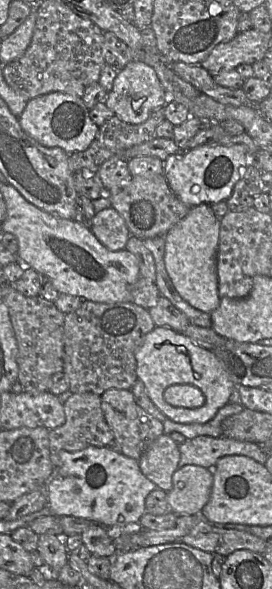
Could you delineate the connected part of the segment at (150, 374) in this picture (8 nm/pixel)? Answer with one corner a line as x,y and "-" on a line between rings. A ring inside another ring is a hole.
156,326
146,335
143,344
135,353
135,358
138,379
144,383
148,396
157,408
174,422
207,423
229,402
234,382
222,363
213,351
195,344
182,332
-
177,384
190,384
199,388
206,399
204,405
198,408
183,408
167,403
164,399
165,390

